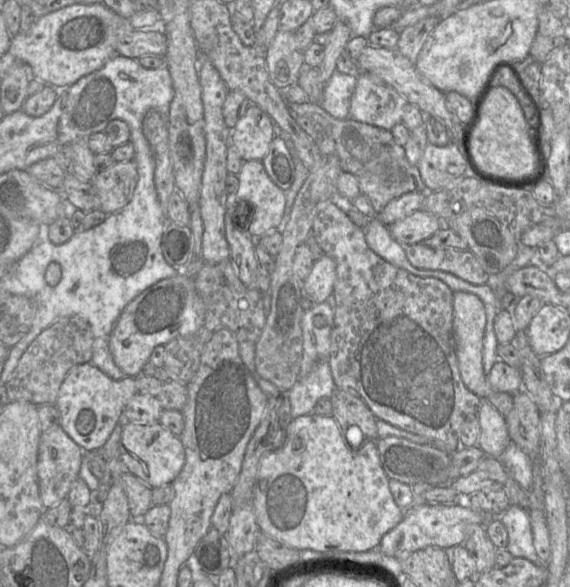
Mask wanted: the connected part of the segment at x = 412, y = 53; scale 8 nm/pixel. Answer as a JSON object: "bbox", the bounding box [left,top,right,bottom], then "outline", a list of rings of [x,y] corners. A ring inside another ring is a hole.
{"bbox":[396,17,440,63],"outline":[[[426,17],[400,32],[396,49],[412,63],[416,62],[419,52],[440,20]]]}

